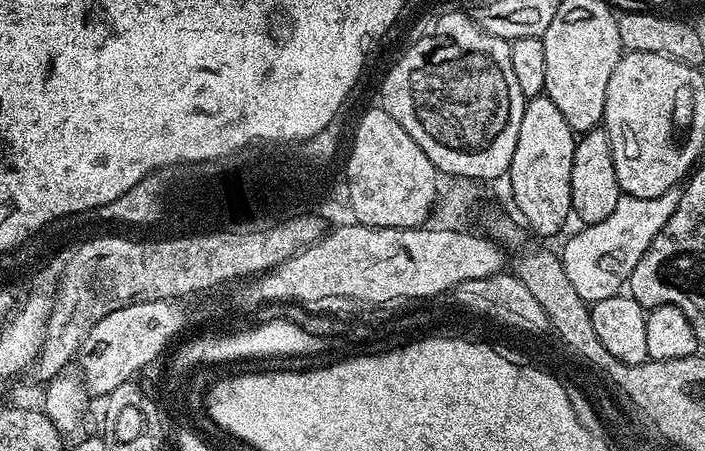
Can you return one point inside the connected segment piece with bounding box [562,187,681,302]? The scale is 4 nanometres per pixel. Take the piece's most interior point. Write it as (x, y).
(599, 260)

